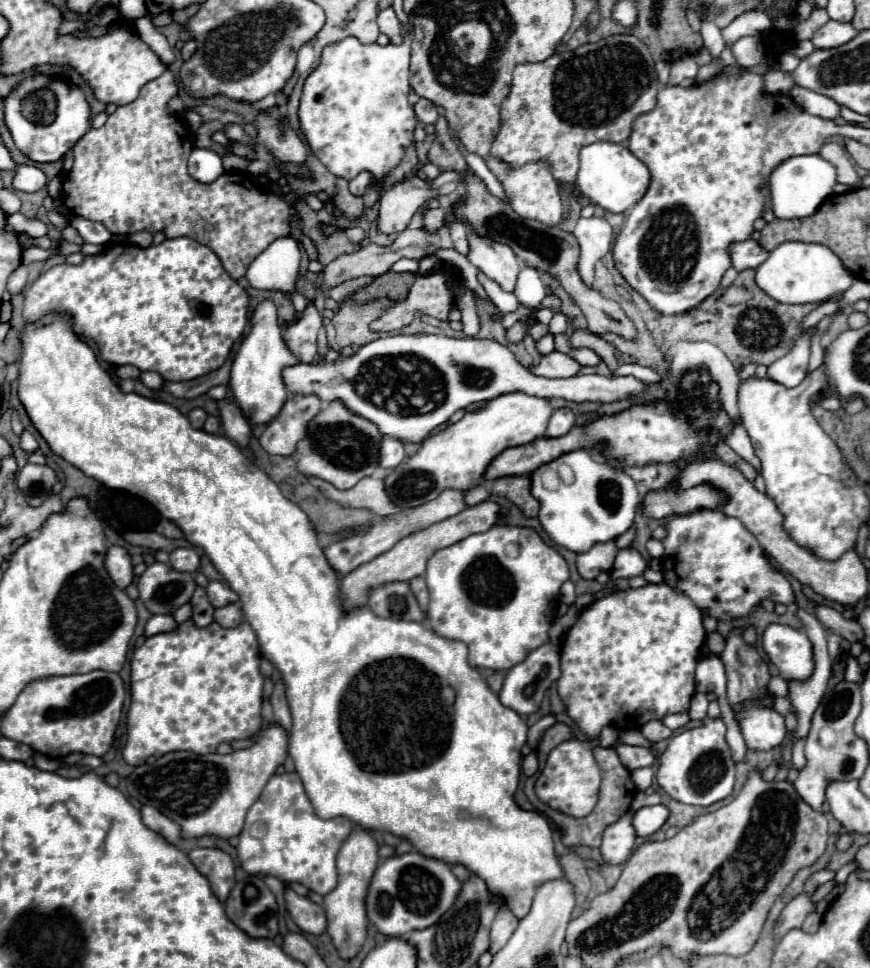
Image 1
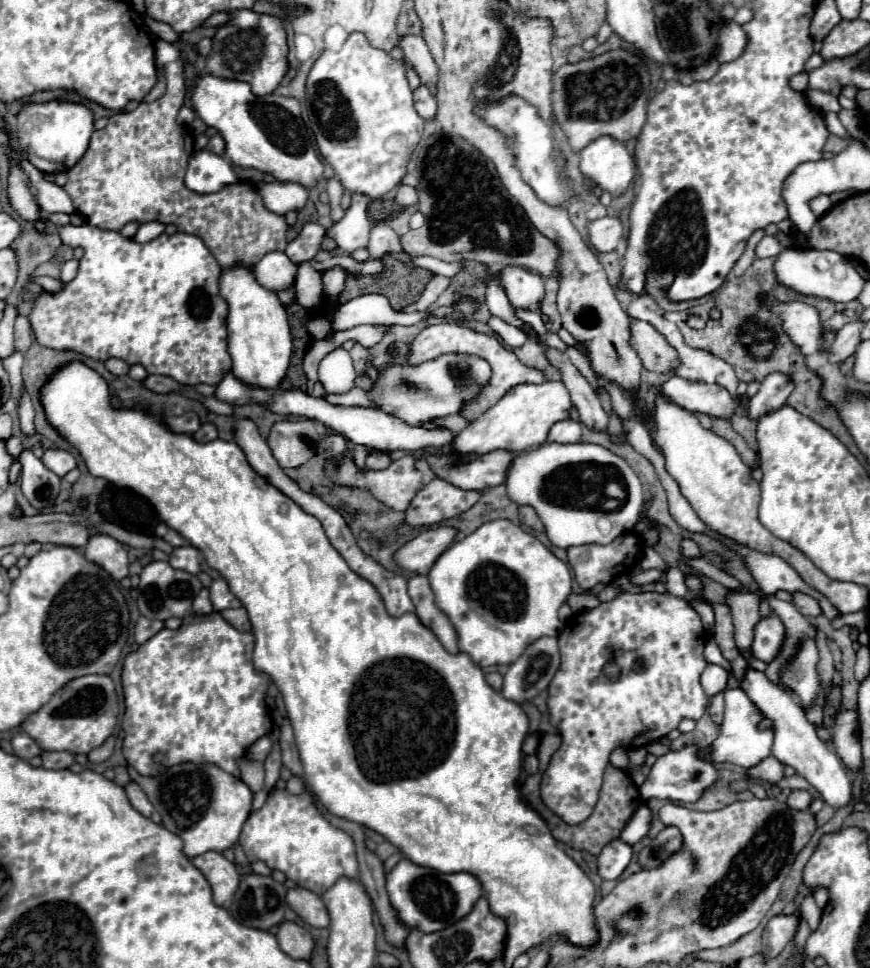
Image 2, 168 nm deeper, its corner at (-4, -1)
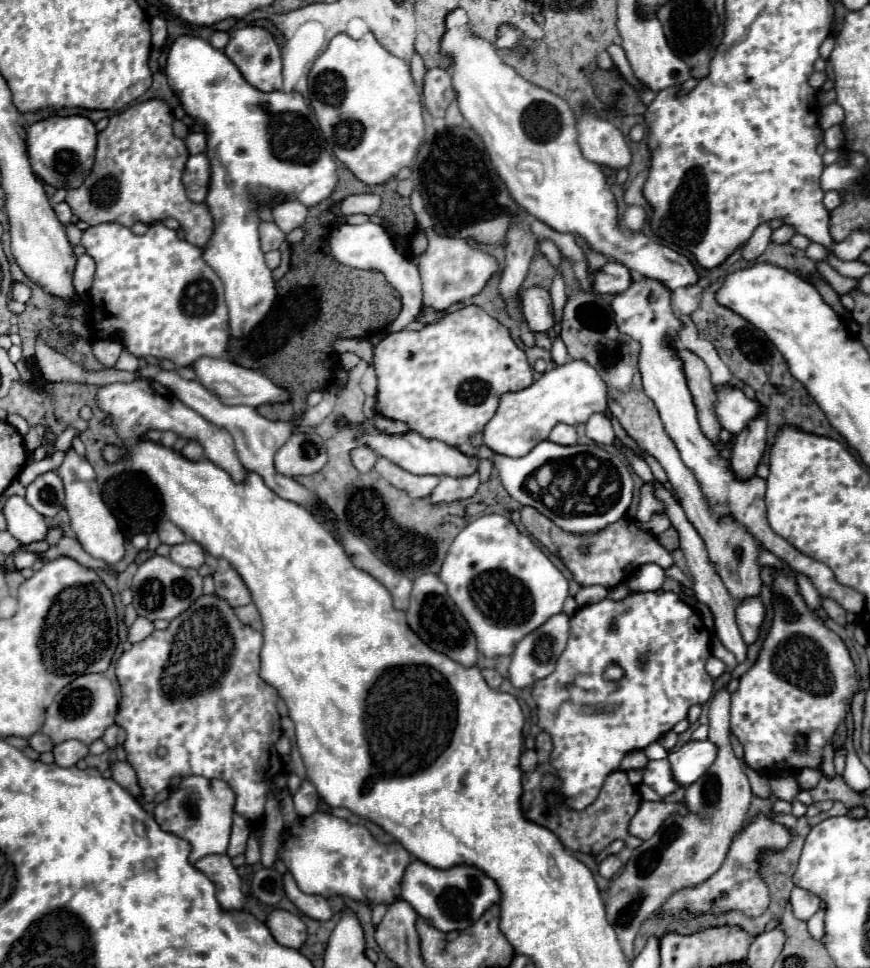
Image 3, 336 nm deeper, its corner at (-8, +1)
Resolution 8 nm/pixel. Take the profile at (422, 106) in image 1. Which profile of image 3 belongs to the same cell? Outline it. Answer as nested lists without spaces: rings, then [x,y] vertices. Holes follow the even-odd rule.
[[[413,55],[411,59],[411,77],[417,85],[417,89],[421,89],[421,83],[423,83],[423,75],[425,75],[425,67],[423,67],[423,61],[419,55]]]

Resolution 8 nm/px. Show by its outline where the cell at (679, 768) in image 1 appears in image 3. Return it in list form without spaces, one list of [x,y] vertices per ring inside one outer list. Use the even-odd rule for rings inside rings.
[[[667,759],[649,761],[647,767],[643,769],[643,783],[649,785],[661,797],[667,797],[667,795],[675,793],[677,789],[681,789],[681,785],[675,781],[675,777],[671,773],[671,765]]]

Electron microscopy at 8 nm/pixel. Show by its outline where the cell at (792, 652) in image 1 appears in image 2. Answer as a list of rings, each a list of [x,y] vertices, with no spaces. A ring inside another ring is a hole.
[[[775,615],[761,617],[753,627],[753,645],[751,645],[753,657],[769,663],[777,655],[783,637],[785,637],[783,623]]]

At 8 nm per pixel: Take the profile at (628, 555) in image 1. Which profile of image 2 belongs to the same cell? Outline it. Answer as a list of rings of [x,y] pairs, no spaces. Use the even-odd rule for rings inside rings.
[[[645,547],[645,551],[641,553],[639,567],[641,567],[641,569],[659,569],[659,571],[661,571],[661,581],[663,581],[663,583],[667,581],[667,571],[669,571],[669,565],[663,561],[663,557],[661,557],[655,549]]]

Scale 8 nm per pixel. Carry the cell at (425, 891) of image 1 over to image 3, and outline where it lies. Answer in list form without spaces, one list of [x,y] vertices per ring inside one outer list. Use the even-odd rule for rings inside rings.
[[[413,861],[403,875],[401,881],[401,899],[405,899],[419,917],[429,919],[429,925],[449,933],[449,931],[461,931],[473,925],[491,905],[499,903],[499,887],[497,883],[487,877],[477,867],[469,865],[457,865],[451,869],[435,869],[425,865],[423,861]]]

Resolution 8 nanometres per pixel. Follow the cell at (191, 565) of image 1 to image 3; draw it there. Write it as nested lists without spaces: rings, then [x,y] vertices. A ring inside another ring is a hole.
[[[187,541],[187,543],[181,543],[181,545],[173,545],[169,557],[181,567],[199,569],[203,565],[203,561],[205,561],[205,551],[203,551],[203,547],[199,543]]]

